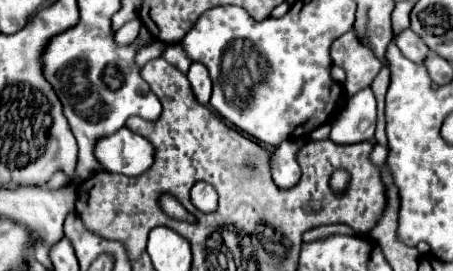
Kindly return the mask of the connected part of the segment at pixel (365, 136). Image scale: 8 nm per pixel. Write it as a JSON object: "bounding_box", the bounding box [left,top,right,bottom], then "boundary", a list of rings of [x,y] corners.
{"bounding_box":[330,87,376,145],"boundary":[[[370,87],[352,95],[346,107],[331,122],[330,141],[352,145],[370,141],[376,127],[376,99]]]}

